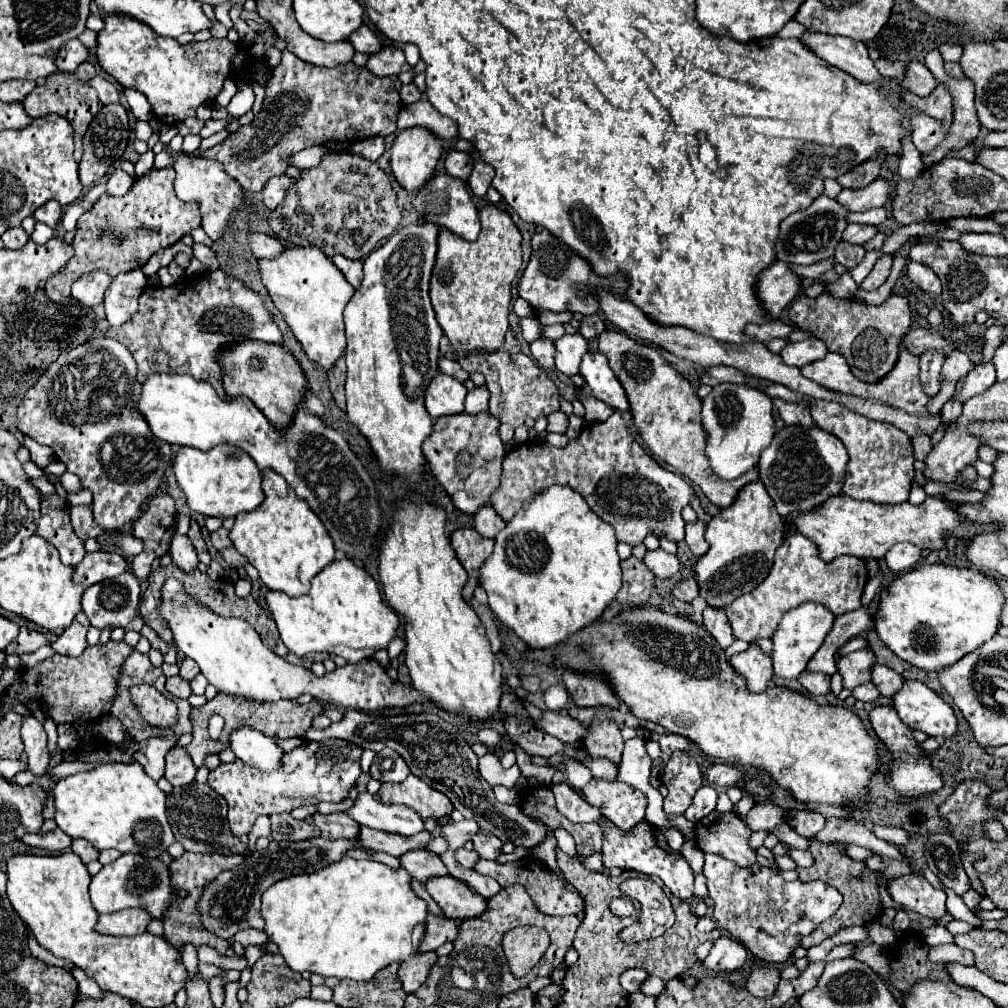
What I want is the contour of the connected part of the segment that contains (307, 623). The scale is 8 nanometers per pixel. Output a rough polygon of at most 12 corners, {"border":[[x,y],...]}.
{"border":[[332,561],[310,593],[270,591],[284,645],[348,663],[400,629],[378,583]]}

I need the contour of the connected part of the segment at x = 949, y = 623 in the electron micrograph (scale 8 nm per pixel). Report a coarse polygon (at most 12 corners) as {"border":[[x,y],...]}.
{"border":[[922,565],[880,593],[876,631],[938,673],[1002,627],[978,569]]}

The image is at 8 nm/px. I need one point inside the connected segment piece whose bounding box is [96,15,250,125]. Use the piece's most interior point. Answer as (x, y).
(177, 79)

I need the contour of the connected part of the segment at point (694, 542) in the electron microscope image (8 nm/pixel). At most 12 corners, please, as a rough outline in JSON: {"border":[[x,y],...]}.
{"border":[[704,523],[686,525],[686,543],[696,557],[710,545],[704,539]]}

